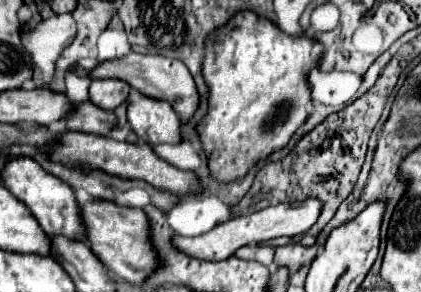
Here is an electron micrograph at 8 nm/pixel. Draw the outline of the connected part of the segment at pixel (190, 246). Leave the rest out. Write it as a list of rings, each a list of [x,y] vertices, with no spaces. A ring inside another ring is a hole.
[[[305,200],[301,204],[277,204],[277,206],[269,206],[269,208],[263,208],[255,214],[249,214],[249,216],[239,216],[239,218],[231,218],[223,224],[217,224],[213,230],[201,234],[201,236],[195,236],[195,238],[185,238],[185,236],[171,236],[171,244],[173,248],[177,248],[179,252],[191,256],[191,258],[197,258],[197,260],[207,260],[207,262],[213,262],[213,260],[225,260],[229,258],[231,254],[235,254],[237,248],[241,246],[255,246],[255,244],[261,244],[265,240],[271,240],[271,238],[277,238],[277,236],[299,236],[303,232],[307,232],[317,216],[319,216],[319,210],[321,210],[321,202],[319,200]]]

